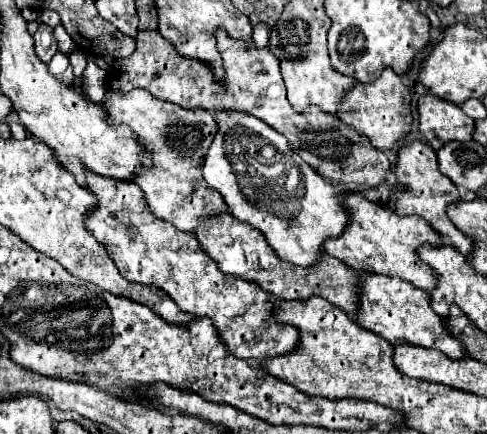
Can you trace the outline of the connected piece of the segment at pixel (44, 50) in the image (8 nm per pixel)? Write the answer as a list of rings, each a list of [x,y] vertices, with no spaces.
[[[41,24],[33,38],[35,38],[35,54],[39,56],[39,60],[43,60],[45,64],[49,64],[51,58],[53,58],[53,54],[57,52],[57,40],[53,36],[53,28]]]

